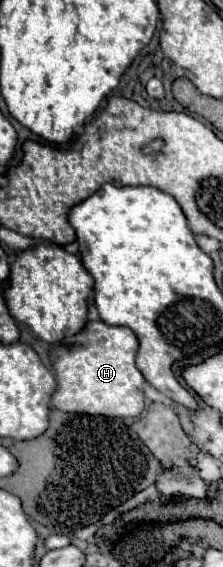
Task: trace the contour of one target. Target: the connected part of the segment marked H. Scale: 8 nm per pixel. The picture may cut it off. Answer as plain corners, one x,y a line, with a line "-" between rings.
89,321
81,333
65,339
69,345
53,349
57,391
53,405
67,413
103,415
103,417
137,417
145,407
143,375
135,367
139,349
137,335
129,327
113,327
103,321

